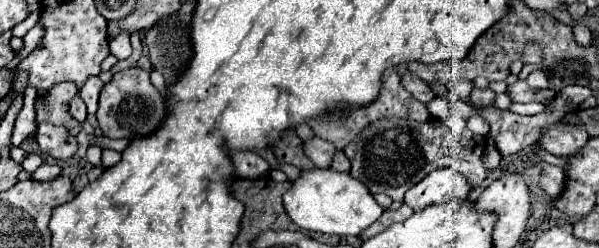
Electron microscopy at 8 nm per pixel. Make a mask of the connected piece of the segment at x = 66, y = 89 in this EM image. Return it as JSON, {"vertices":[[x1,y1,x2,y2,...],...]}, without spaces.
{"vertices":[[59,82,45,94,35,98,35,120,37,124,49,122,53,126,67,126,67,130,77,136,81,132,81,122,69,114,69,104,77,94,75,82]]}

